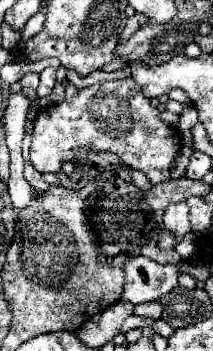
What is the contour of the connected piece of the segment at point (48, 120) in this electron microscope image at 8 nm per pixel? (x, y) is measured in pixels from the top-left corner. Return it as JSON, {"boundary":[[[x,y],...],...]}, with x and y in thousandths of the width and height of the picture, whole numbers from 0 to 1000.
{"boundary":[[[624,219],[446,236],[399,254],[362,254],[305,225],[296,248],[305,282],[277,299],[202,305],[164,339],[136,442],[183,493],[277,493],[305,459],[352,459],[399,425],[446,425],[559,442],[587,470],[671,487],[709,527],[803,516],[793,487],[850,425],[850,385],[746,339],[746,311],[662,265]]]}

